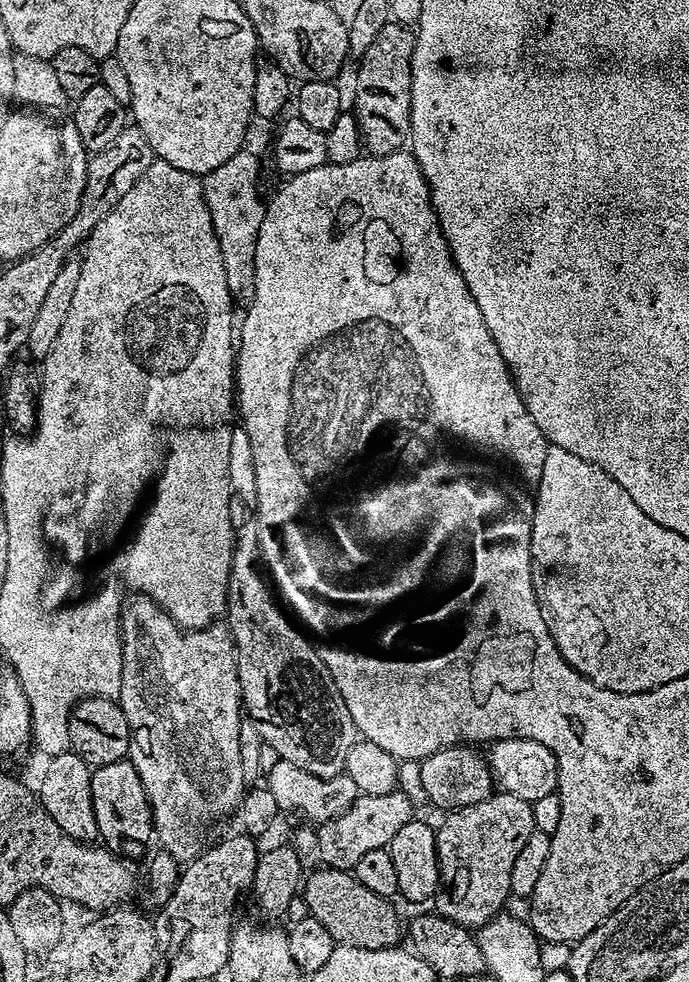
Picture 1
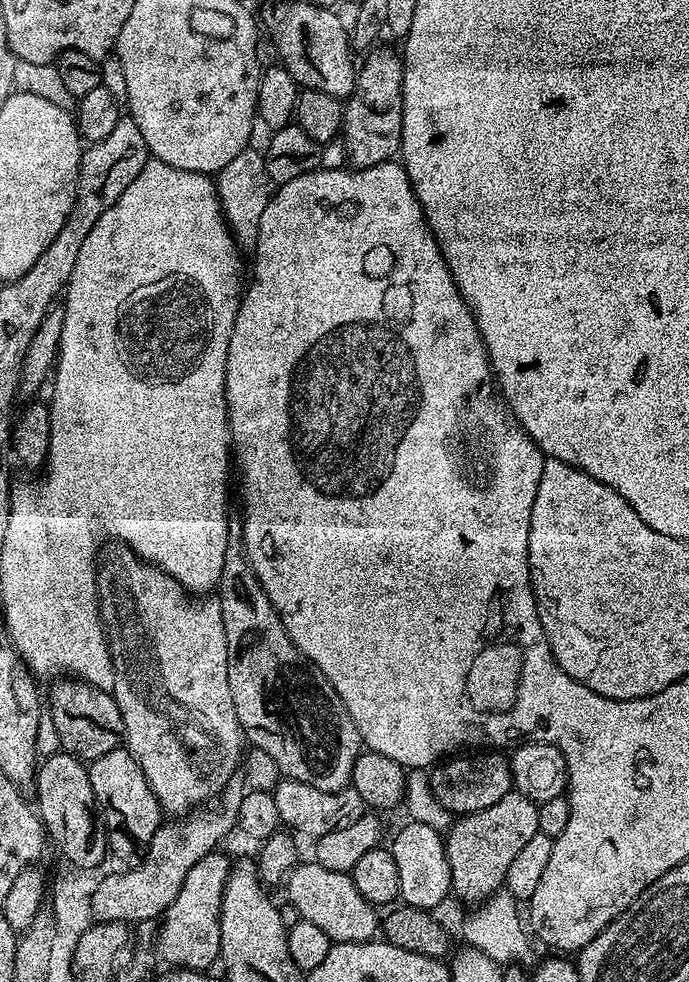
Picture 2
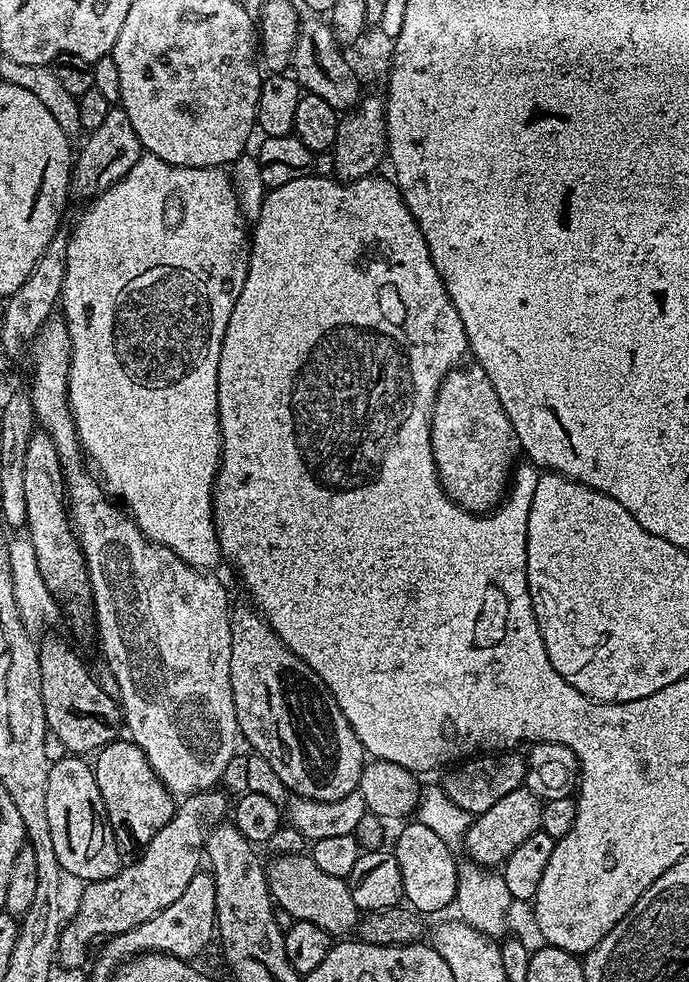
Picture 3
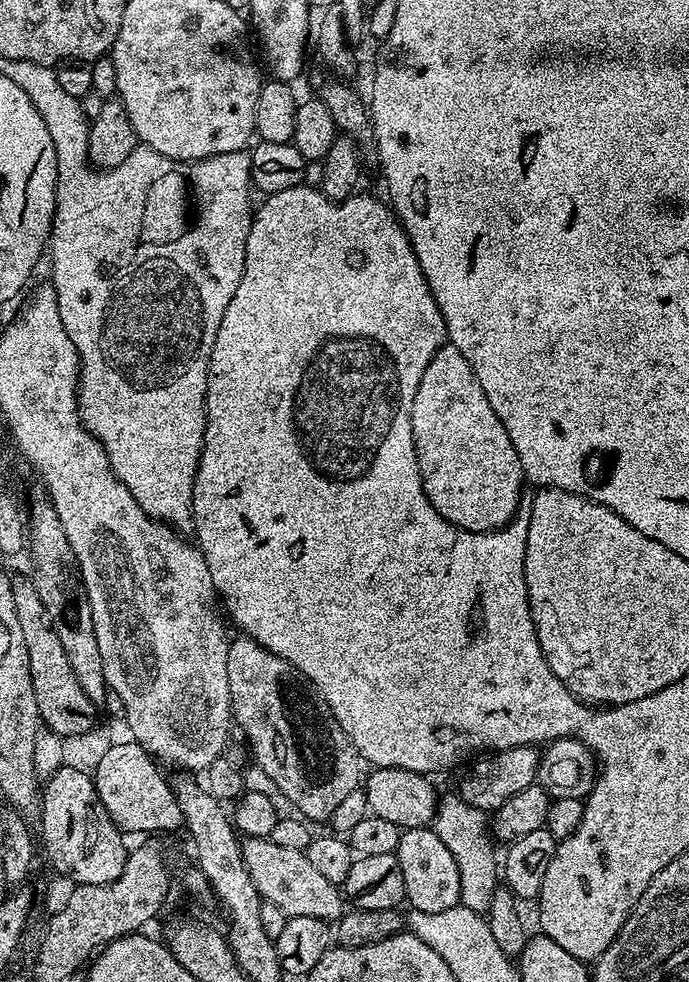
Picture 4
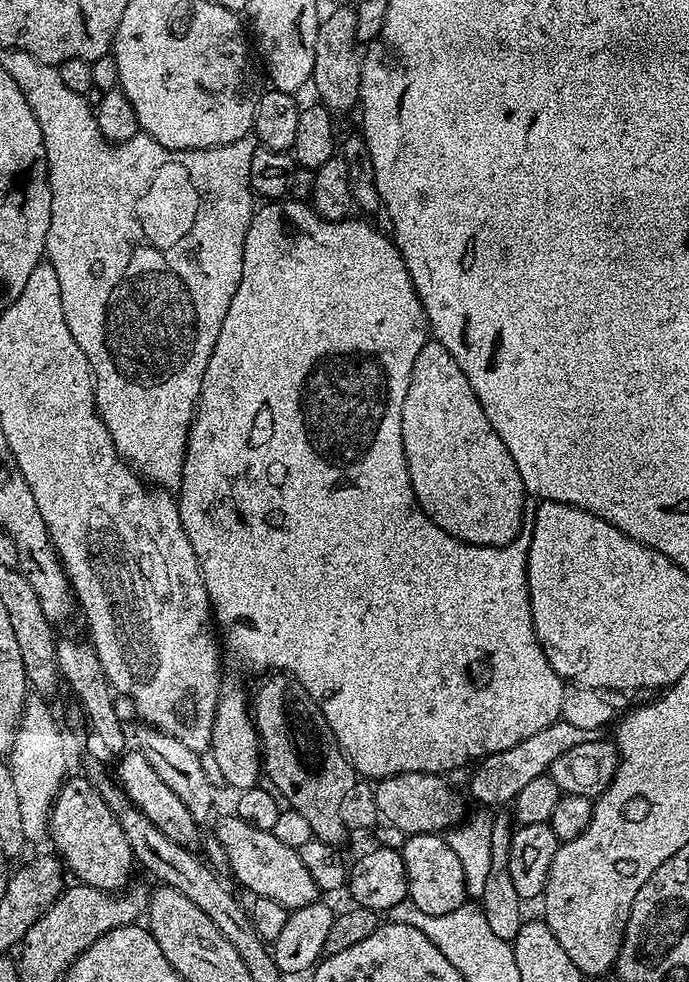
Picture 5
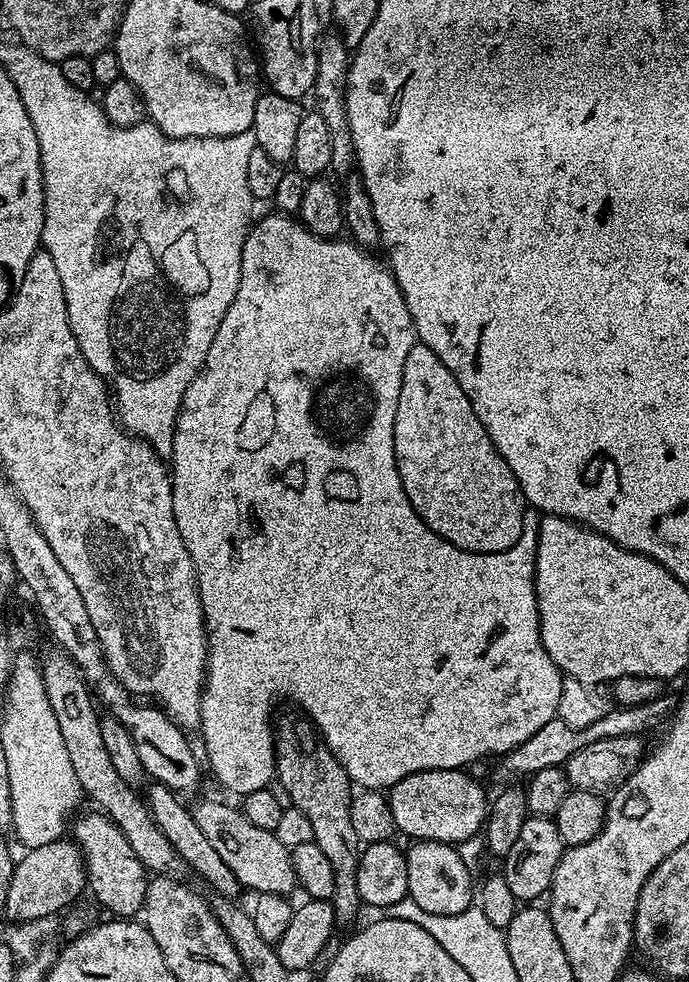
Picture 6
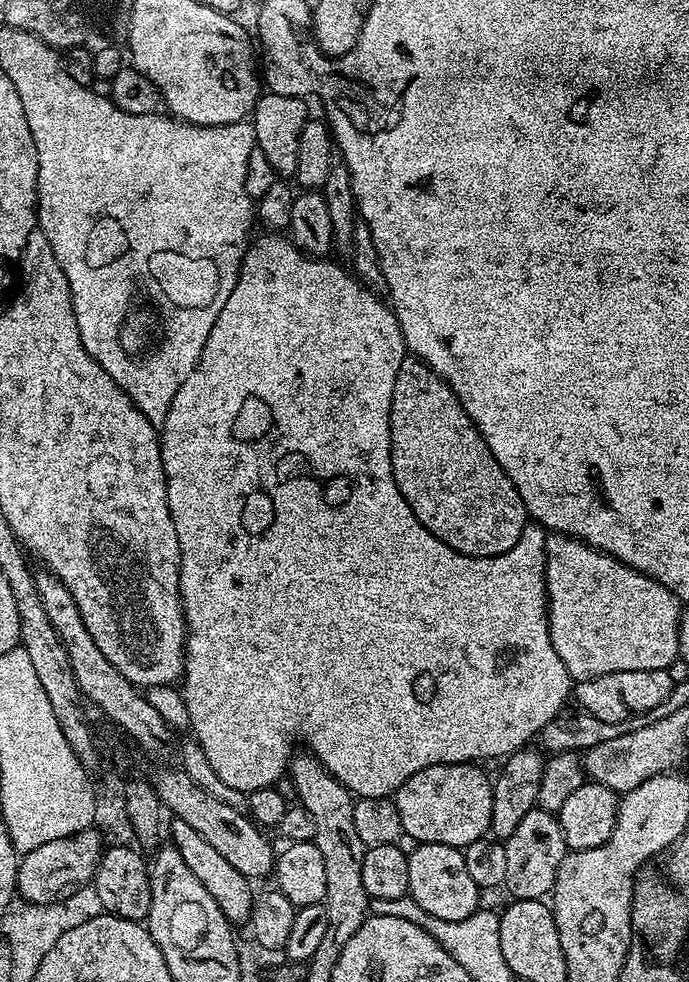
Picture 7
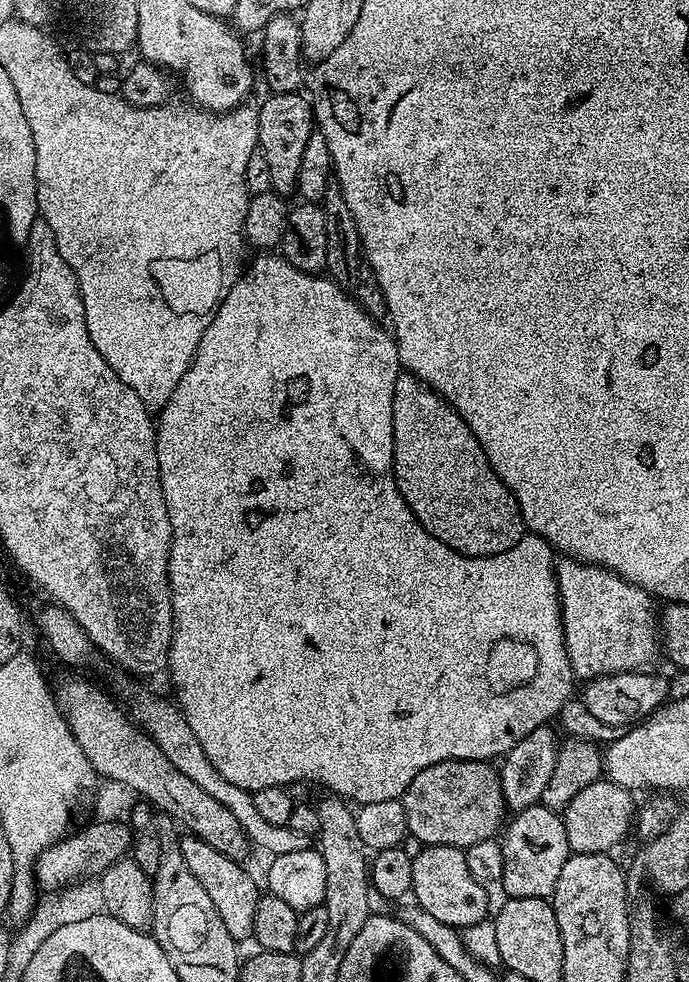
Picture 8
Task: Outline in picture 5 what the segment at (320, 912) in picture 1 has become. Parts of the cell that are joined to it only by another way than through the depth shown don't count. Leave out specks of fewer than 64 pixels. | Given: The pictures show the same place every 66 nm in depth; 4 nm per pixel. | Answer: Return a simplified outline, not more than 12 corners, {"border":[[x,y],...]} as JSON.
{"border":[[229,814],[214,838],[253,897],[317,903],[297,849]]}

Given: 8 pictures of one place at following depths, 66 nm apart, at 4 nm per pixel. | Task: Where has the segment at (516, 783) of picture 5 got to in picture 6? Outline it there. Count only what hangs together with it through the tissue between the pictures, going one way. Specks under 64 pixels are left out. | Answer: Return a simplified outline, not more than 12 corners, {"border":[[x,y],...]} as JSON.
{"border":[[646,704],[616,706],[592,725],[546,722],[503,757],[509,781],[561,767],[590,742],[652,728]]}

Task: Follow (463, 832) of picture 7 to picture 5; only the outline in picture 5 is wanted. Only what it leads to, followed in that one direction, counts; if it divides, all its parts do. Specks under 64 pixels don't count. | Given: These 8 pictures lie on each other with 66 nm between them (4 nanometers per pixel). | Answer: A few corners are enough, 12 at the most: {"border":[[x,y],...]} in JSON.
{"border":[[435,772],[375,785],[383,823],[405,837],[447,833],[464,800]]}

